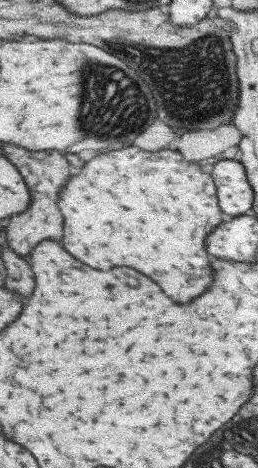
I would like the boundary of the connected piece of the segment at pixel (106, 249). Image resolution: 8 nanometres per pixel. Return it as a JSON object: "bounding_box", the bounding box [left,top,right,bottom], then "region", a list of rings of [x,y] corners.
{"bounding_box":[61,144,228,302],"region":[[[129,144],[123,150],[103,152],[69,180],[61,210],[65,212],[65,248],[93,268],[137,268],[177,302],[191,302],[213,284],[203,236],[228,216],[220,207],[212,174],[203,172],[197,161],[187,162],[181,151],[145,152]]]}

